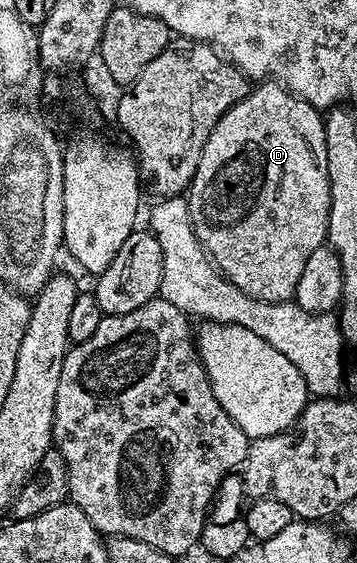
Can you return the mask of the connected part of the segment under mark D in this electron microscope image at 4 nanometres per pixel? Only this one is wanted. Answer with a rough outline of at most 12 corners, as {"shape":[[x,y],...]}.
{"shape":[[321,111],[222,115],[186,191],[248,298],[295,299],[332,204]]}

